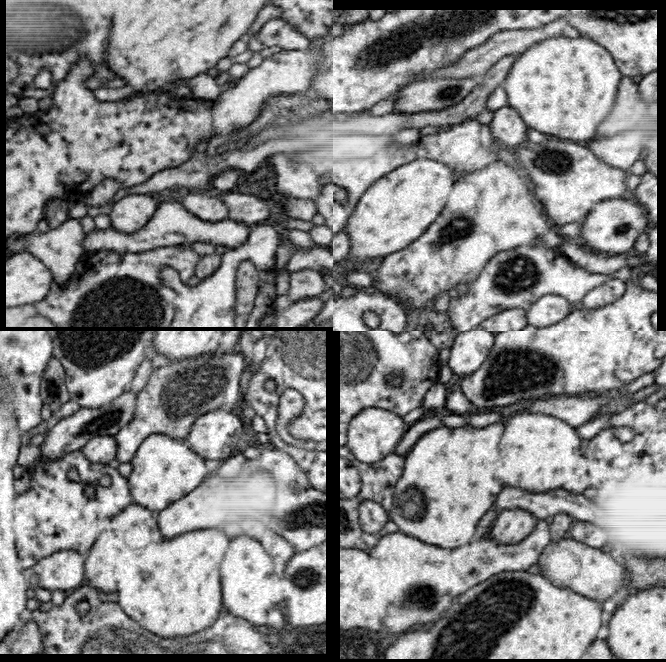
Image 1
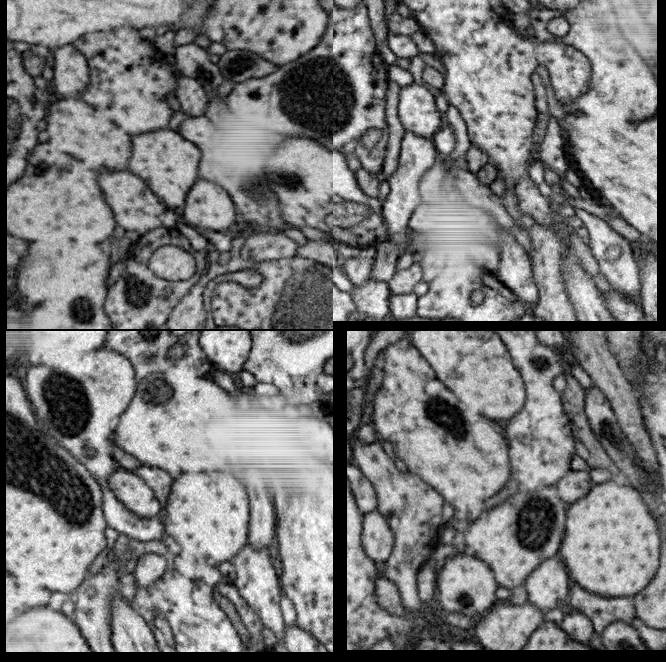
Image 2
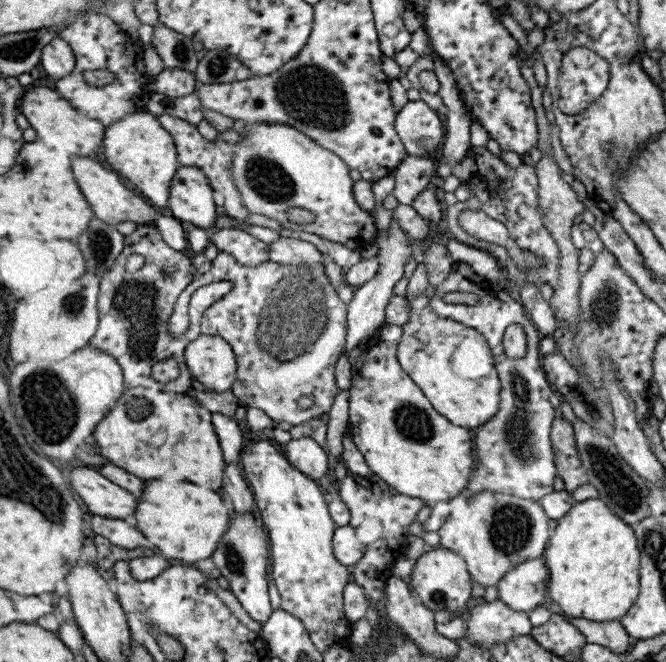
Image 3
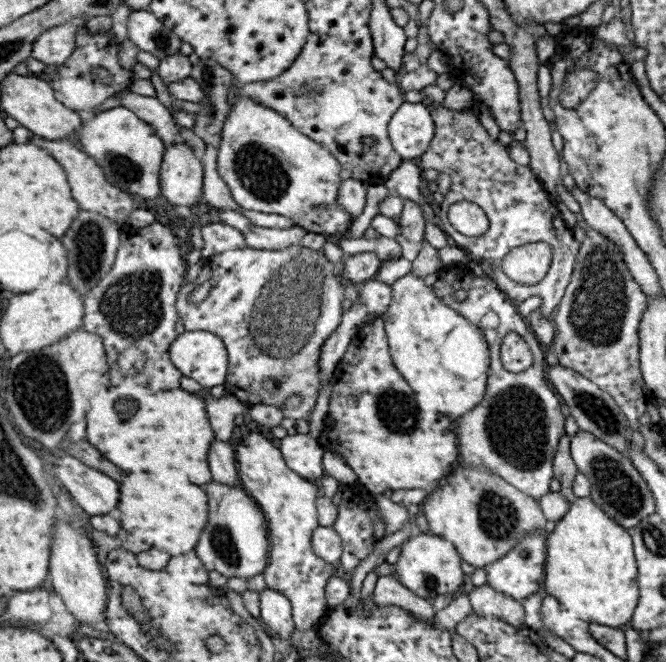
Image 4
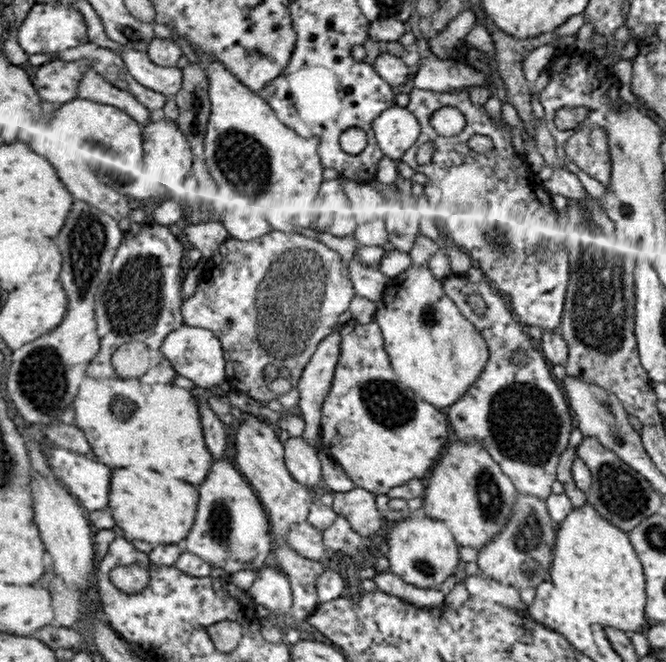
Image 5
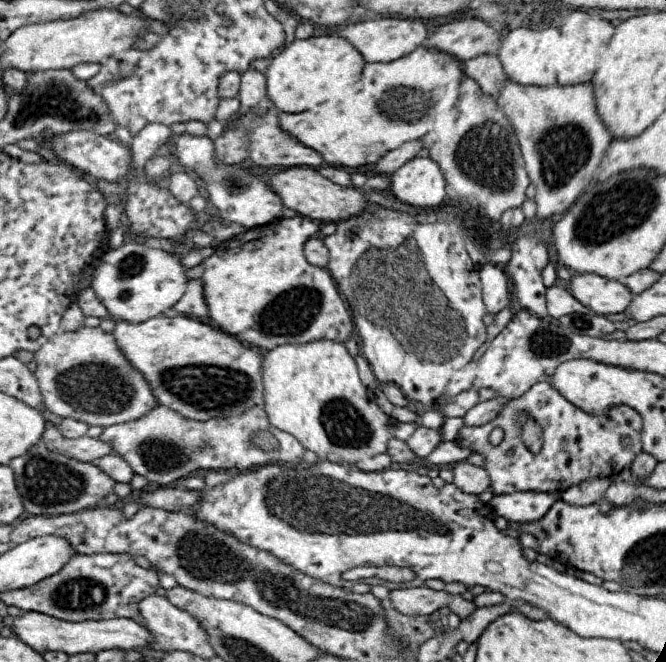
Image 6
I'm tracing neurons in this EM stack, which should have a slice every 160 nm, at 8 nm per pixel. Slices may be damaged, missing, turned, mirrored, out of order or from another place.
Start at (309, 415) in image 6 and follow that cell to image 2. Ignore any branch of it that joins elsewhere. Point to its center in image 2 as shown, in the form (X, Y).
(465, 354)

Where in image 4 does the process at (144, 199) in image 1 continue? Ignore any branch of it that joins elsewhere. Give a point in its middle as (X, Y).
(410, 129)

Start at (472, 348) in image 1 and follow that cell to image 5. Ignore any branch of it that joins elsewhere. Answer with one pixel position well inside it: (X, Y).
(302, 459)

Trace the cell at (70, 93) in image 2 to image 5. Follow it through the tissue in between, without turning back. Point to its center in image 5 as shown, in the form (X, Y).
(48, 29)

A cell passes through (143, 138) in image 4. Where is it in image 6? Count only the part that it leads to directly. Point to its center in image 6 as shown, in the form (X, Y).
(616, 234)

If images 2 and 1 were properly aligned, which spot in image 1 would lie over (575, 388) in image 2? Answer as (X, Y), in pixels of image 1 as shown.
(411, 117)

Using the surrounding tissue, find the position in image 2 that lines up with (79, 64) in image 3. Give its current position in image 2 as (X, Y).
(86, 66)

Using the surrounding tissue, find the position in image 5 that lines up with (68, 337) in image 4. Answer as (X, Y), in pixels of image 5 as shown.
(75, 338)

